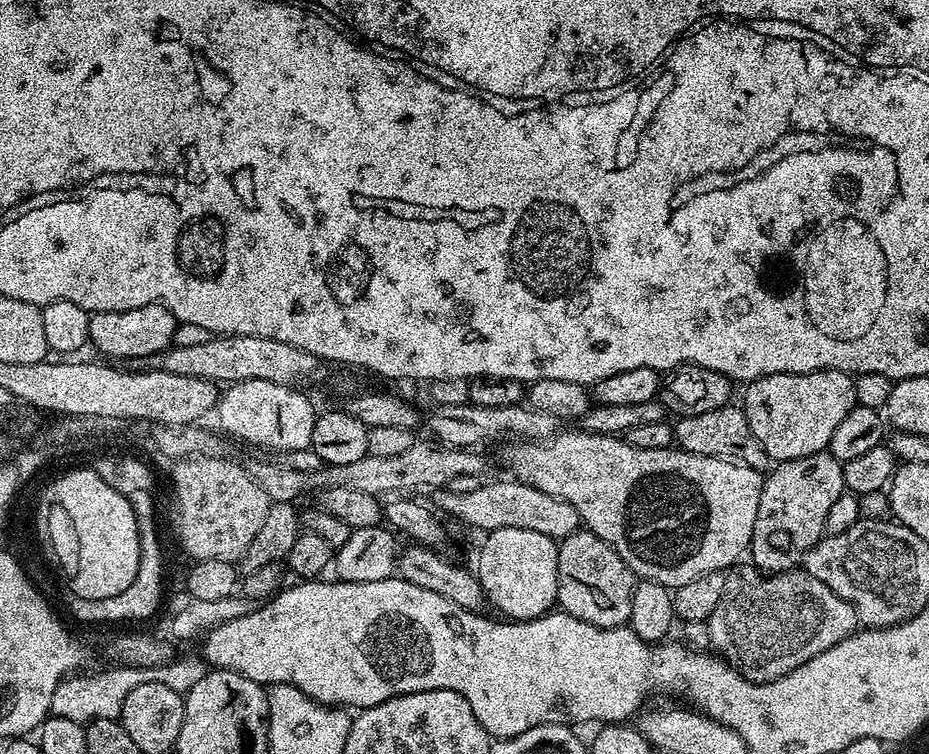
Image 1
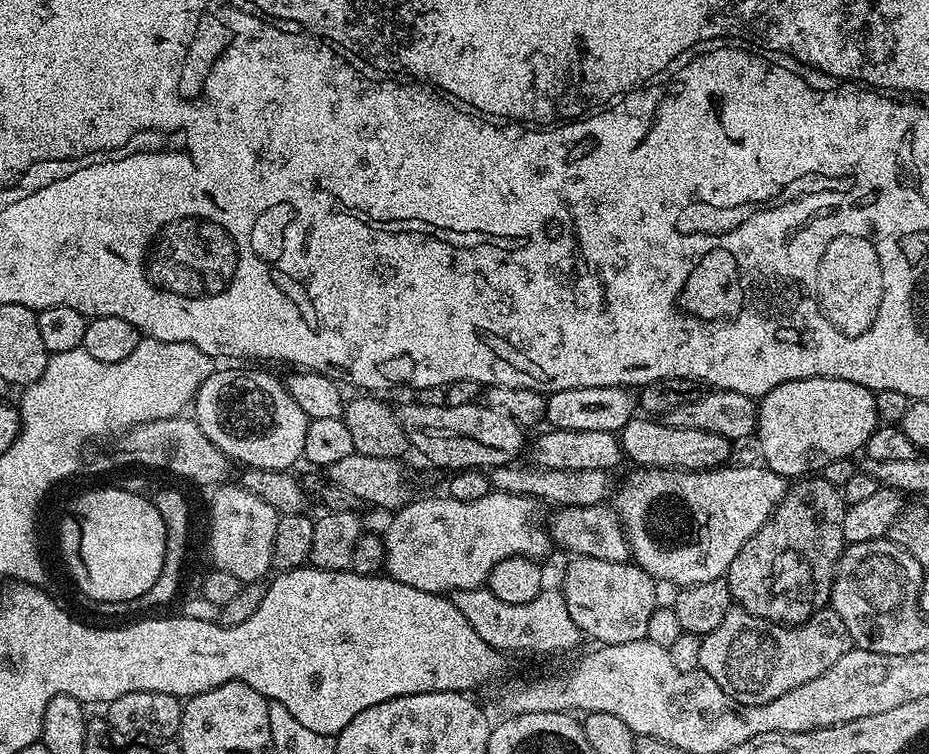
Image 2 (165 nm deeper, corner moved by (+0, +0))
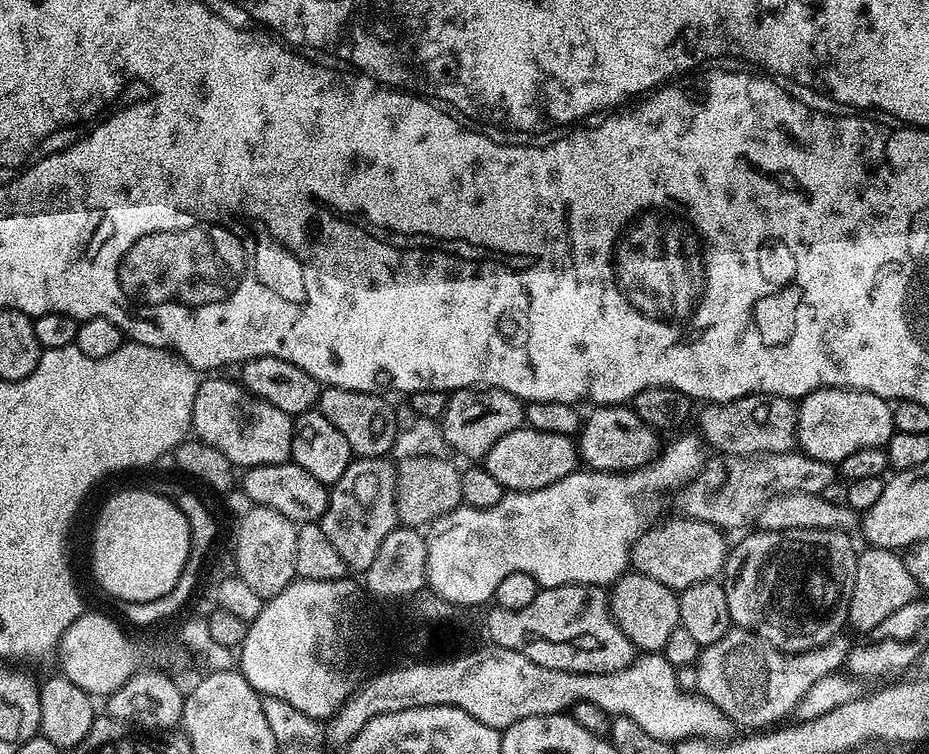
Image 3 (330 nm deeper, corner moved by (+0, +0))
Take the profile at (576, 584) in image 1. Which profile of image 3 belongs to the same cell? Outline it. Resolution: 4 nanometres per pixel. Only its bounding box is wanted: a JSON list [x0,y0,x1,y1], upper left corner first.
[606,570,680,654]

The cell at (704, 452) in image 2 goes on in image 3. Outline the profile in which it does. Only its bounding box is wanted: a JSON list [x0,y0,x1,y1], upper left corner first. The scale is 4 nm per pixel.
[578,406,661,472]

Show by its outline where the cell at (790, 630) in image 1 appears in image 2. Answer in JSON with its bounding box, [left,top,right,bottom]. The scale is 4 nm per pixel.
[699,606,853,704]

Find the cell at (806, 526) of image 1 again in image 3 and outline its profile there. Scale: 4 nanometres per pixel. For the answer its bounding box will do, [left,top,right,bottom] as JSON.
[722,528,858,652]

